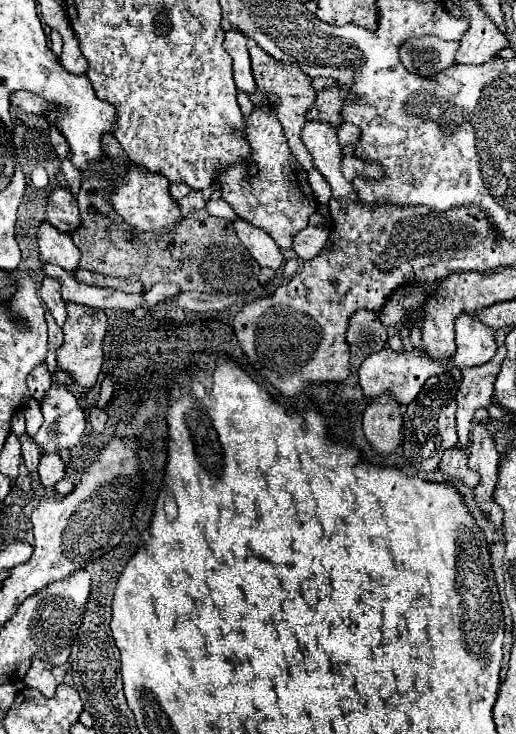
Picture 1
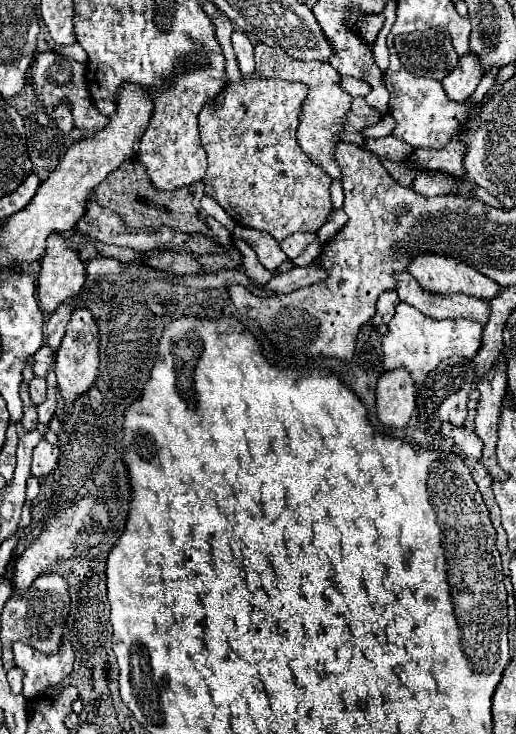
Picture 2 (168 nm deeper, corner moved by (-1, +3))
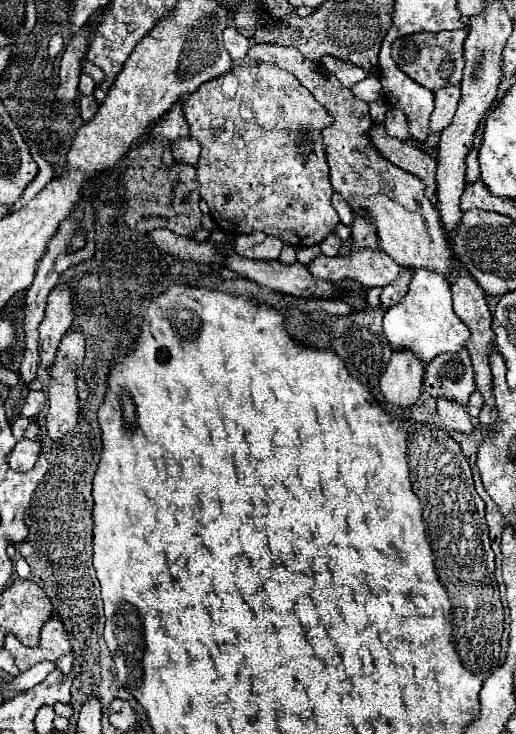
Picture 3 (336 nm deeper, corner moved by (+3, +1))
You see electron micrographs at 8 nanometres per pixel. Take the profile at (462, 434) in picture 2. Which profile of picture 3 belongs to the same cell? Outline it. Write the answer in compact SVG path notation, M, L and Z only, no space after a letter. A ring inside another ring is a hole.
M436 399L436 401L438 401L438 415L442 423L454 427L456 431L472 433L472 423L466 405L454 403L454 399Z

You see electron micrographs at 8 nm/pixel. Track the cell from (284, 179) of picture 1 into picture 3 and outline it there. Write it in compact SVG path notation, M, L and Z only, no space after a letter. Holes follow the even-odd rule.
M272 63L236 65L226 75L190 93L182 103L182 111L190 127L190 137L202 147L196 179L200 183L200 197L208 203L218 229L234 237L262 231L296 249L318 245L336 229L340 217L332 207L334 189L330 185L322 143L322 129L332 125L332 117L294 75Z

